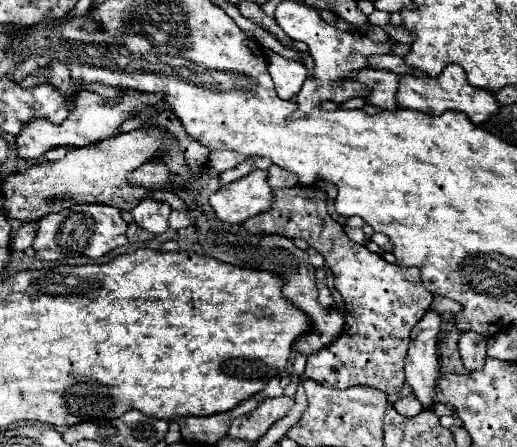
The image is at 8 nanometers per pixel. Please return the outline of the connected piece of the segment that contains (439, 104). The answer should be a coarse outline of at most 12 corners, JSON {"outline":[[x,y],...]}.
{"outline":[[458,64],[440,76],[398,76],[398,108],[466,112],[474,124],[498,112]]}

